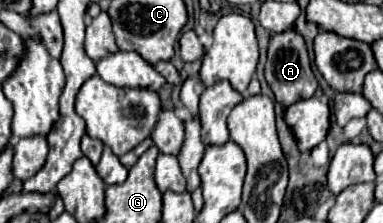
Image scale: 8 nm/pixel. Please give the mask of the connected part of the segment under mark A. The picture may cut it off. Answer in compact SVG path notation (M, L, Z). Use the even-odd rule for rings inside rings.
M289 28L279 34L271 34L267 64L265 64L265 78L267 78L267 84L273 90L279 104L293 104L301 98L311 98L315 94L319 84L311 70L311 60L307 54L305 40L295 28Z

